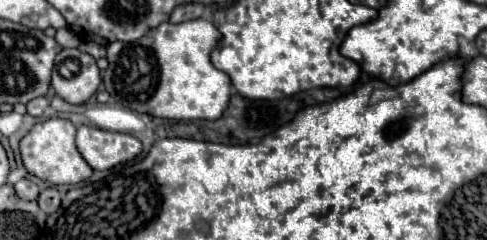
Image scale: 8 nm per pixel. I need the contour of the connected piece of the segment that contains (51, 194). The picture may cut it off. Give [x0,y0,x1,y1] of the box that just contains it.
[38,188,60,214]

